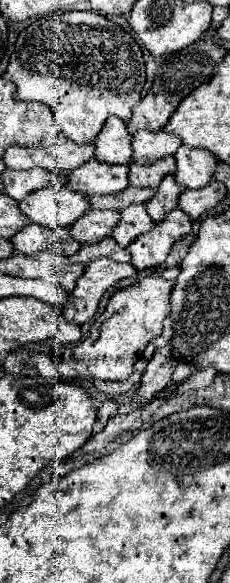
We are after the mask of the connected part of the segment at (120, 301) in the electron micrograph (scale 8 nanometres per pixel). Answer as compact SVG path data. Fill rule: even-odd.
M158 274L146 276L142 282L118 290L106 310L96 318L90 336L74 346L53 349L52 358L64 378L100 378L126 380L132 364L142 356L146 344L162 334L162 322L170 314L170 282Z

